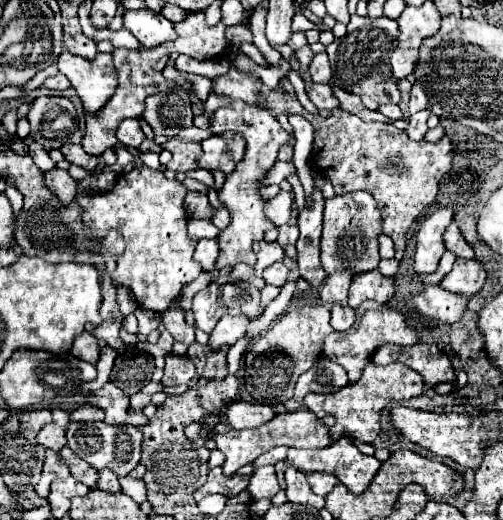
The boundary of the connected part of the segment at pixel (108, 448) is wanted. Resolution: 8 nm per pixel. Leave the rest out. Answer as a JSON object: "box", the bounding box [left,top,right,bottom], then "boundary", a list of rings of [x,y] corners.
{"box":[67,421,141,477],"boundary":[[[103,421],[97,423],[69,423],[67,427],[67,445],[73,453],[77,453],[81,459],[85,459],[91,467],[97,471],[109,469],[117,477],[129,475],[129,471],[139,463],[141,459],[141,429],[139,427],[109,427]]]}

